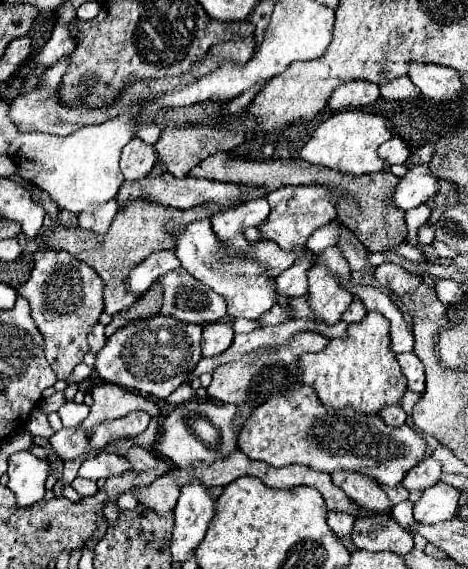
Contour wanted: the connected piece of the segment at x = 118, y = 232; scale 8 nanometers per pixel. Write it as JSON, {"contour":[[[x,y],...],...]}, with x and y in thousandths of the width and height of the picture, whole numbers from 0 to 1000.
{"contour":[[[282,351],[274,362],[261,362],[252,369],[252,376],[226,411],[201,411],[201,408],[175,404],[167,397],[124,397],[115,404],[94,404],[90,415],[81,418],[81,425],[98,429],[103,436],[141,439],[171,460],[201,471],[226,499],[226,510],[222,510],[226,545],[222,548],[248,552],[248,548],[282,538],[299,524],[299,520],[274,513],[269,492],[274,492],[278,475],[286,467],[295,467],[325,443],[376,436],[376,429],[368,429],[368,415],[359,415],[359,401],[350,401],[350,394],[359,394],[359,387],[368,387],[368,394],[406,394],[410,387],[449,383],[453,376],[462,376],[470,369],[479,369],[479,366],[406,366],[397,373],[385,373],[380,366],[350,366],[350,362],[338,362],[325,355]]]}

